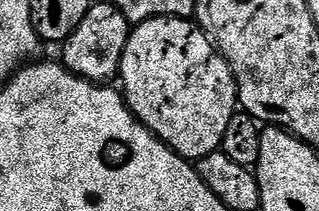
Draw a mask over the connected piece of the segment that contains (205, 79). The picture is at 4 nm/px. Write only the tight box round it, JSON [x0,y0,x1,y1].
[118,16,238,162]

